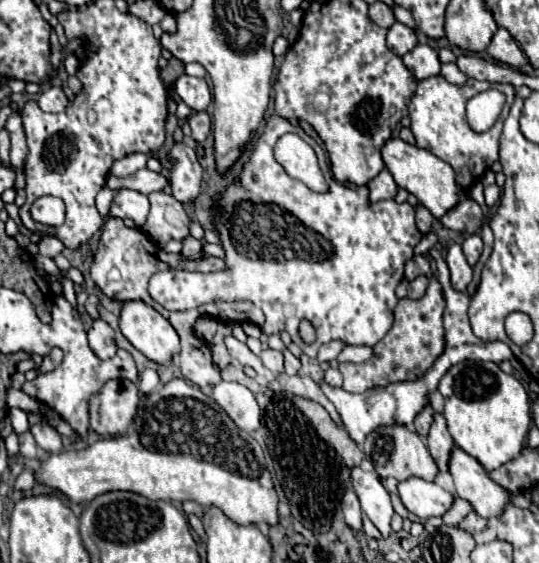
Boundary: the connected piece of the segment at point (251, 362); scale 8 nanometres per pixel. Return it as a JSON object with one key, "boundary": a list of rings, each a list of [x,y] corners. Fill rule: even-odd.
{"boundary":[[[225,336],[225,344],[227,344],[229,354],[231,354],[233,358],[237,358],[241,364],[245,364],[245,366],[253,366],[259,374],[267,376],[267,380],[273,380],[273,378],[275,378],[275,376],[271,376],[271,374],[263,368],[261,358],[257,358],[257,356],[247,348],[247,344],[239,342],[239,340],[237,340],[237,338],[233,338],[233,336]]]}

